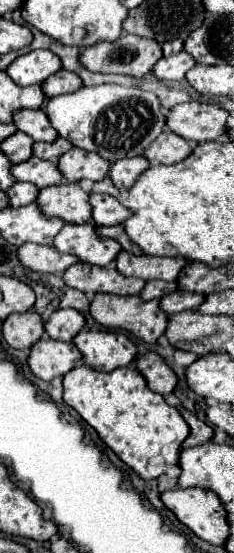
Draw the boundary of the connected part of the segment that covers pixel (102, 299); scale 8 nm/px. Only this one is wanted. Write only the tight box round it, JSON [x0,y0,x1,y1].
[90,294,168,344]

